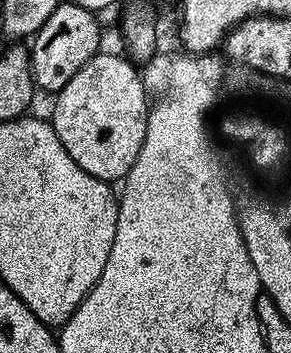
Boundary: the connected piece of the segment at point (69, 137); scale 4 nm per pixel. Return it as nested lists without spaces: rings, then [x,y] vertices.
[[[97,53],[55,96],[50,122],[58,141],[94,177],[122,181],[130,173],[146,137],[150,95],[137,64],[120,55]]]

